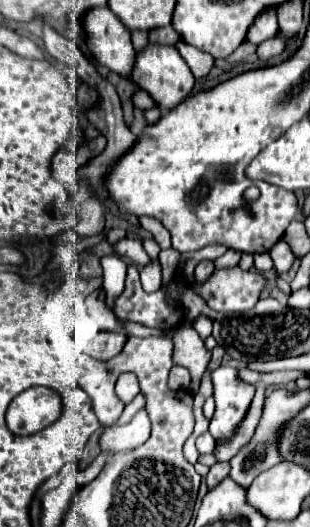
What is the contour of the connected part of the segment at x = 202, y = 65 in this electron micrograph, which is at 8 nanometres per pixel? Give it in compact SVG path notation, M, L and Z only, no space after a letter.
M179 40L179 48L177 50L183 56L183 60L187 62L187 66L189 66L189 70L193 72L195 78L205 76L213 68L213 58L209 54L205 54L205 52L193 48L193 46L189 46L187 42Z

